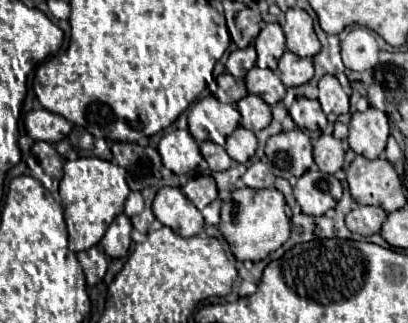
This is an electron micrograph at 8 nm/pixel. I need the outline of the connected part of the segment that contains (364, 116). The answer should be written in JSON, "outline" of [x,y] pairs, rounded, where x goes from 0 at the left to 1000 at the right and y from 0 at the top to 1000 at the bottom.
{"outline":[[[902,334],[897,347],[873,347],[858,372],[853,409],[853,452],[912,495],[931,489],[951,433],[951,365],[941,347],[922,334]]]}

